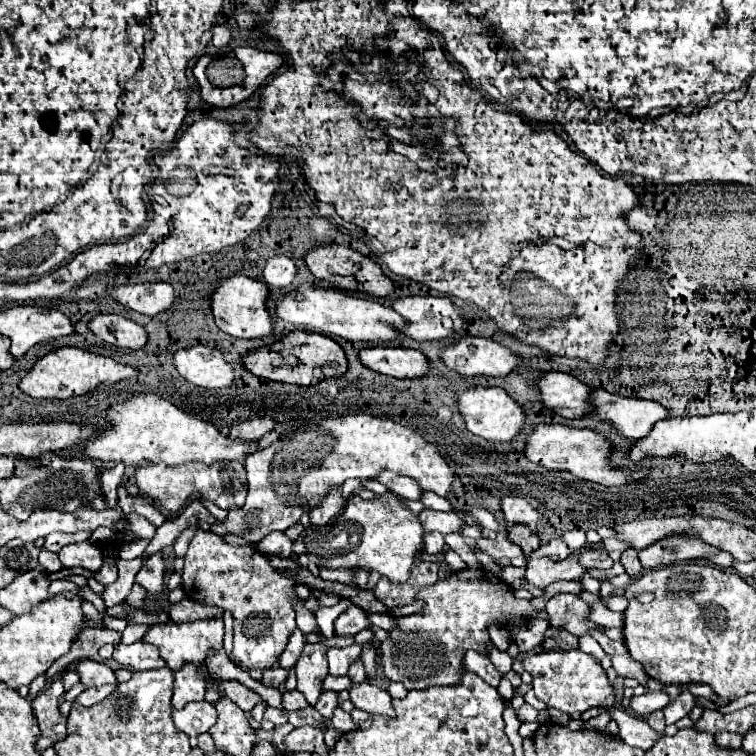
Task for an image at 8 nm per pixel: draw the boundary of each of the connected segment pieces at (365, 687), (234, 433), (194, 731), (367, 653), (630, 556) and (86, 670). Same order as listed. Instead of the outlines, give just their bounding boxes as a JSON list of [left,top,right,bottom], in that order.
[[350,682,394,716],[230,416,274,440],[172,702,216,736],[360,646,378,678],[622,548,642,576],[76,660,116,686]]

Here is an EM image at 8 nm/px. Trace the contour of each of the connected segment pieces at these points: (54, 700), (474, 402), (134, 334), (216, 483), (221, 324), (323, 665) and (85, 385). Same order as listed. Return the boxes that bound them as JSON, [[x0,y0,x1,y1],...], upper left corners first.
[[32,678,66,748],[458,388,526,442],[90,314,148,350],[134,462,246,514],[212,276,274,338],[294,644,328,706],[20,346,138,400]]

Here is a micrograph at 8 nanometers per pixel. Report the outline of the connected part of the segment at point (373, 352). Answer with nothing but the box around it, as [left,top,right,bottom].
[360,346,430,378]

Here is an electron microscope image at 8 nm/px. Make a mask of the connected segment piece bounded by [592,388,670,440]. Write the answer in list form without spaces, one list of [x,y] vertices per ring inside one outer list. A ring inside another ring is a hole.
[[[594,390],[592,402],[596,408],[596,416],[612,422],[626,438],[640,440],[654,428],[654,422],[662,418],[670,418],[670,410],[660,402],[642,400],[642,398],[626,398],[618,394],[610,394],[606,390]]]

